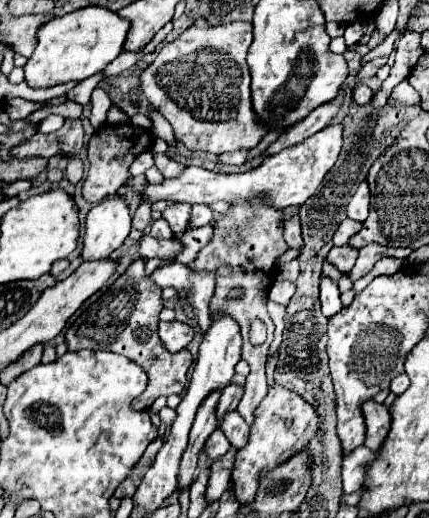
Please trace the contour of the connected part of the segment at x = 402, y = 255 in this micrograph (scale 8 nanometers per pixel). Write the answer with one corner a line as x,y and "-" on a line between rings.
367,245
365,249
359,249
359,257
353,265
353,269
349,271
349,279
357,281
361,279
365,273
369,273
373,269
373,265
383,259
383,257
397,257
397,259
407,259
411,255
411,249
393,249
393,247
377,247

